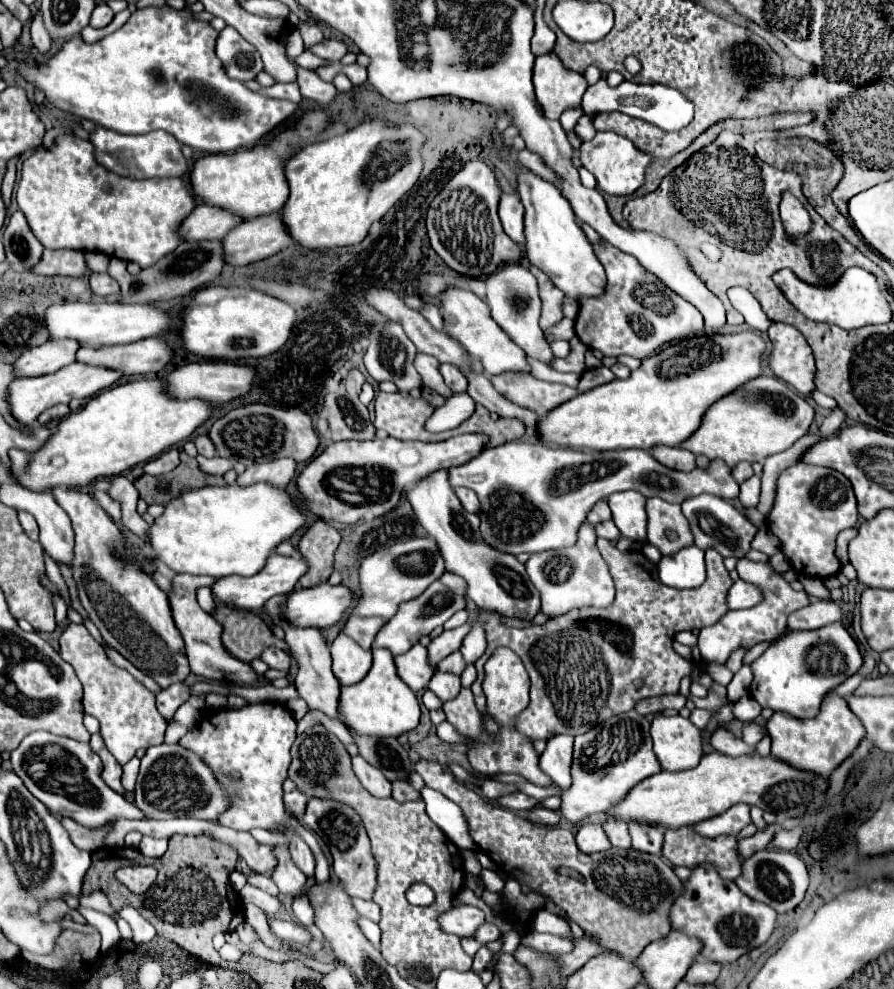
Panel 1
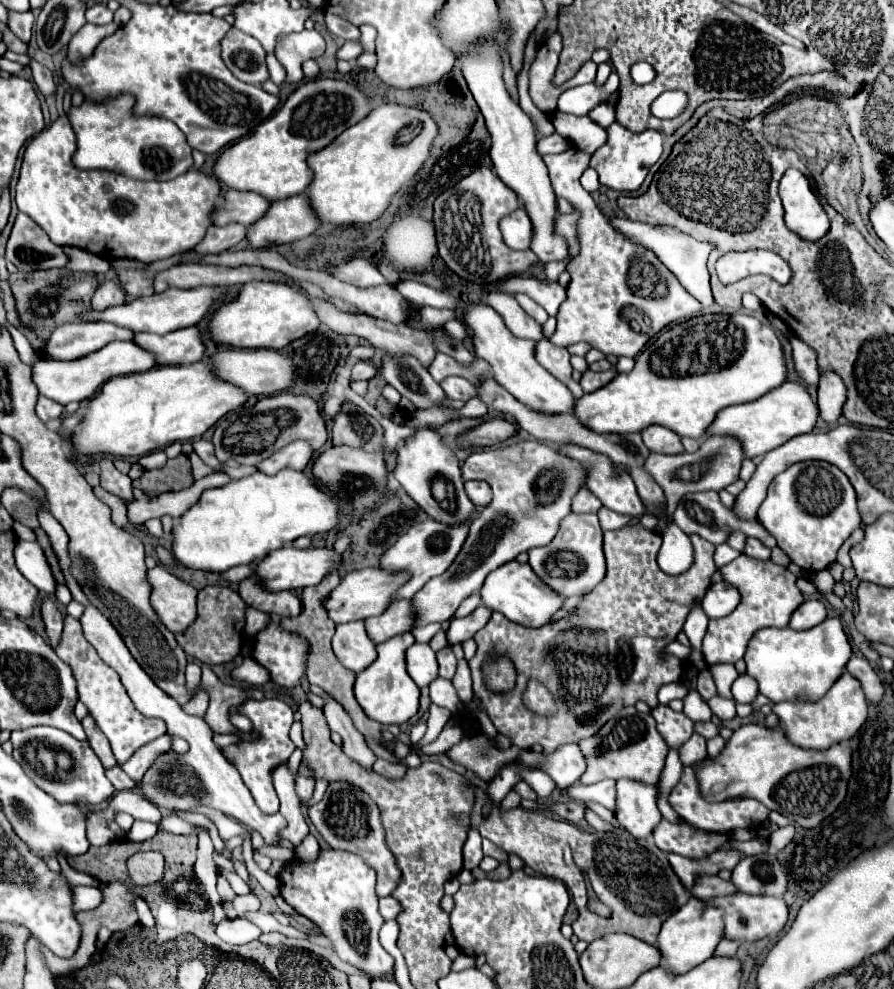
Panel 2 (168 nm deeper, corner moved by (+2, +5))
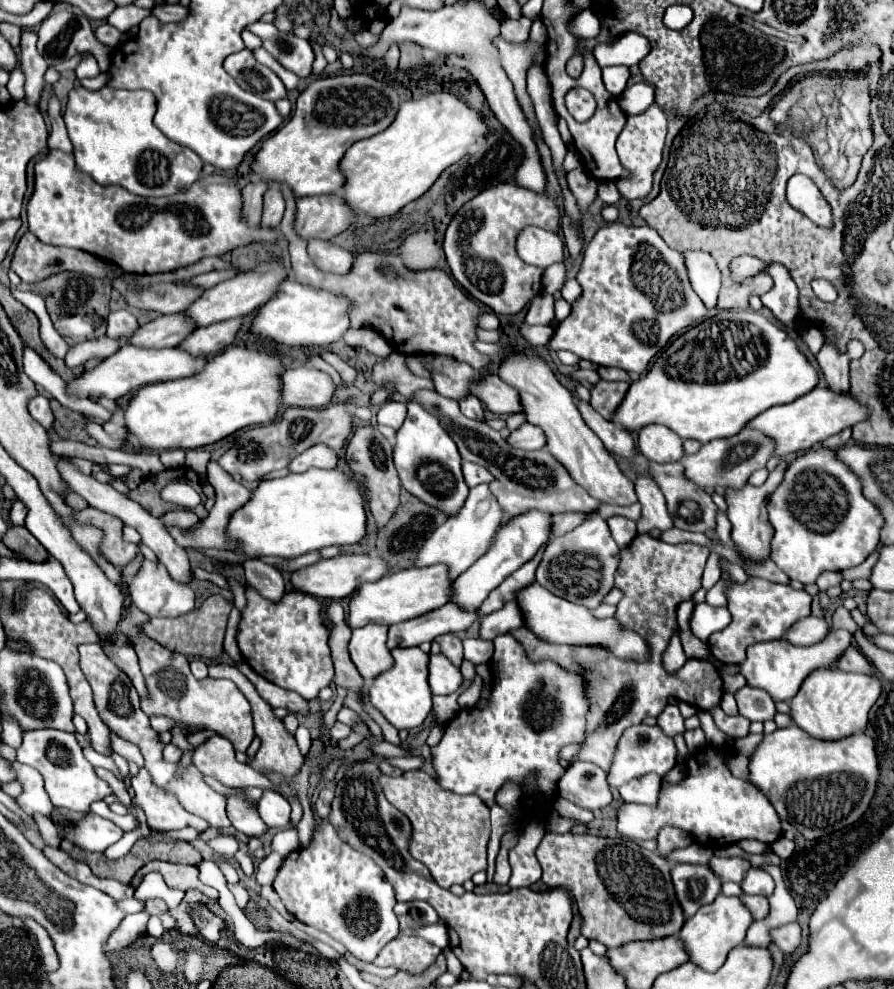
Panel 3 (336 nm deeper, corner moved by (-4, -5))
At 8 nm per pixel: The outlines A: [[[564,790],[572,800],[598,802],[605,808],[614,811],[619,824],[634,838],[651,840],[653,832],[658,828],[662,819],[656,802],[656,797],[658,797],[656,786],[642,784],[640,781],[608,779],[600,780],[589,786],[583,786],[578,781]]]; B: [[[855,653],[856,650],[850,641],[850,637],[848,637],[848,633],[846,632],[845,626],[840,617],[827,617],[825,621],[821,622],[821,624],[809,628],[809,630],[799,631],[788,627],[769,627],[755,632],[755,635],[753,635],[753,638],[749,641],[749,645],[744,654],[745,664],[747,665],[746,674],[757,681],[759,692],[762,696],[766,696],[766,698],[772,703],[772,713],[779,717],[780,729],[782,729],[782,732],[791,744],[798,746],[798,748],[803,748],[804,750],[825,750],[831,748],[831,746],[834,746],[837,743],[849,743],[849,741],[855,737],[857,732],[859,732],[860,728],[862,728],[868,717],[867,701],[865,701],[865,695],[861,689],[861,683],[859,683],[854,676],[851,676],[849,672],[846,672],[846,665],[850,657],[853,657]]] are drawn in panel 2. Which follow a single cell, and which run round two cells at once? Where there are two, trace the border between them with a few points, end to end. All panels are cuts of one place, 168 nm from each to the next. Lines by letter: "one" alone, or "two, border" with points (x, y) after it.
A: two, border (616, 781), (615, 796), (614, 810)
B: two, border (845, 671), (822, 696), (814, 701), (784, 700), (772, 705)

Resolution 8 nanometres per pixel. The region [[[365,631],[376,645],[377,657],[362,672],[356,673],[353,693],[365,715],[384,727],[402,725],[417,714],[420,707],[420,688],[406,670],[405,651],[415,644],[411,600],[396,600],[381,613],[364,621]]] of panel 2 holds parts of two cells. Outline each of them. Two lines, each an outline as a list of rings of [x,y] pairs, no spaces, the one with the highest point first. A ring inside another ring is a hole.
[[[411,600],[392,601],[392,604],[380,616],[367,618],[364,625],[365,631],[375,645],[398,634],[412,631],[414,621]]]
[[[412,631],[398,634],[376,645],[377,657],[362,672],[356,673],[353,693],[365,715],[384,727],[402,725],[417,714],[420,707],[420,688],[406,670],[405,651],[415,644]]]

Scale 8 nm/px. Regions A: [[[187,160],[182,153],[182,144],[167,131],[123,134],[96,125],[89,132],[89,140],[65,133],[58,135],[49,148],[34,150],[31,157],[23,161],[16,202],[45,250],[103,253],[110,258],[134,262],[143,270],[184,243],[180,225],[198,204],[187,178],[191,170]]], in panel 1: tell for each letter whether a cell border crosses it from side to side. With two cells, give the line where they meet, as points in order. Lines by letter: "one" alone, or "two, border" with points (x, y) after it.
A: two, border (87, 140), (92, 144), (94, 159), (104, 168), (117, 174), (131, 178), (186, 177)

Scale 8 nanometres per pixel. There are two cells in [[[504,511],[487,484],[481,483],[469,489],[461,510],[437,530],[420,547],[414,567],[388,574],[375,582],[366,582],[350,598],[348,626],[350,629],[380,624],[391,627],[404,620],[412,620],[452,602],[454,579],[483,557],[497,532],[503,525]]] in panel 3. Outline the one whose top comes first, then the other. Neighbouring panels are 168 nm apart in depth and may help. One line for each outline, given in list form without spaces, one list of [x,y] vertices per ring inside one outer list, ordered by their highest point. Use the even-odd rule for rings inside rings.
[[[484,483],[474,485],[469,489],[467,499],[459,513],[448,516],[448,520],[434,530],[431,537],[420,547],[414,567],[444,564],[448,567],[449,577],[451,579],[458,578],[491,548],[497,532],[503,525],[503,514],[502,506],[491,493],[489,486]]]
[[[434,564],[426,567],[411,567],[388,574],[375,582],[366,582],[359,591],[350,598],[348,626],[350,629],[380,624],[391,627],[404,620],[412,620],[423,614],[452,602],[454,579],[449,577],[448,567]]]

